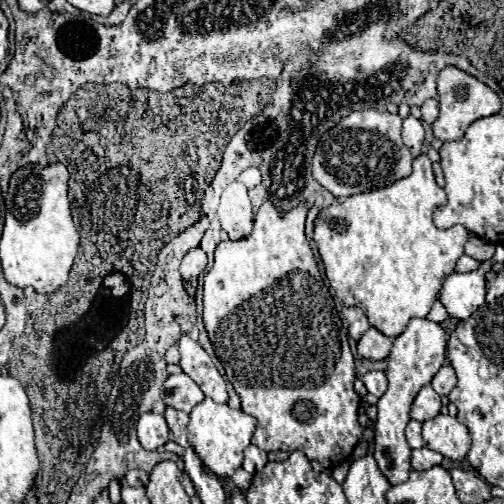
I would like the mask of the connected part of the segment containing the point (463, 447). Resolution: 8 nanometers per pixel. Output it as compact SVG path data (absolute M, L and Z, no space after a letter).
M436 415L422 425L424 441L430 449L442 453L446 459L462 461L470 449L468 429L450 415Z

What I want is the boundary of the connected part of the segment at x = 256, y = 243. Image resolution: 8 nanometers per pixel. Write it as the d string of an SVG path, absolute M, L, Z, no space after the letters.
M272 201L262 203L256 213L252 233L238 241L220 241L214 253L214 265L204 277L204 325L216 357L220 359L228 381L240 395L242 411L258 419L252 443L270 451L302 451L308 459L332 469L346 461L360 441L358 425L360 397L354 391L354 357L338 339L340 317L334 299L322 281L314 253L304 237L304 203L292 211L280 211Z

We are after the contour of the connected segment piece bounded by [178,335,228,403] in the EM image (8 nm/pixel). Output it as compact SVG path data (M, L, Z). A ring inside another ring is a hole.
M184 335L178 341L180 347L180 367L186 375L194 379L194 383L202 389L202 393L216 403L228 403L228 391L226 391L226 379L218 373L218 369L212 365L212 359L208 353L192 341L188 335Z

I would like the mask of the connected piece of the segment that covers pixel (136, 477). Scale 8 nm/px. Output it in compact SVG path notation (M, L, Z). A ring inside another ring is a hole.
M134 469L128 471L128 473L125 475L123 483L126 483L126 485L130 485L132 487L142 486L146 485L149 480L149 475L140 469Z

